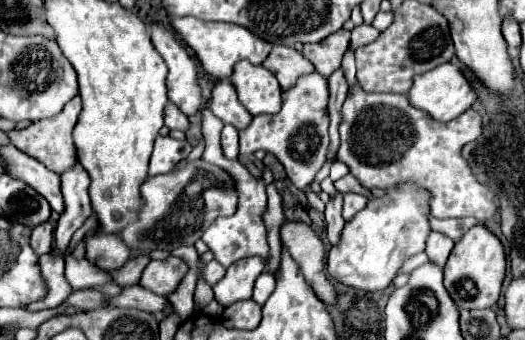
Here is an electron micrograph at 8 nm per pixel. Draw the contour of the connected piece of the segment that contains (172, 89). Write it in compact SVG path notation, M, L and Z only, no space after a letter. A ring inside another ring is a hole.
M151 25L151 41L157 53L165 59L169 67L167 75L167 95L187 117L191 117L201 105L201 89L197 81L195 59L177 41L173 29Z

